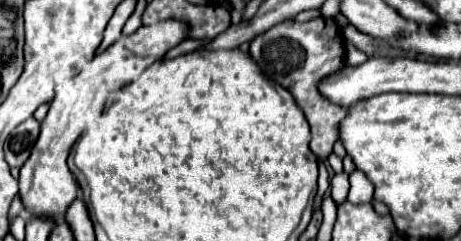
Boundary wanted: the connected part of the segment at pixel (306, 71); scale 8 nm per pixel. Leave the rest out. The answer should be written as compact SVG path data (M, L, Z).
M318 17L308 23L298 23L294 19L286 19L278 25L274 25L274 29L268 29L266 33L260 33L258 37L254 37L254 41L250 41L248 55L258 63L258 67L262 69L262 73L268 79L276 81L280 87L284 87L292 93L296 105L302 109L302 113L306 115L310 129L312 129L310 151L316 155L318 163L324 163L328 159L328 155L332 153L332 147L338 139L338 125L346 117L344 107L330 103L316 89L316 83L322 77L336 73L338 69L342 69L346 65L342 33L340 33L338 25L334 23L334 19Z

